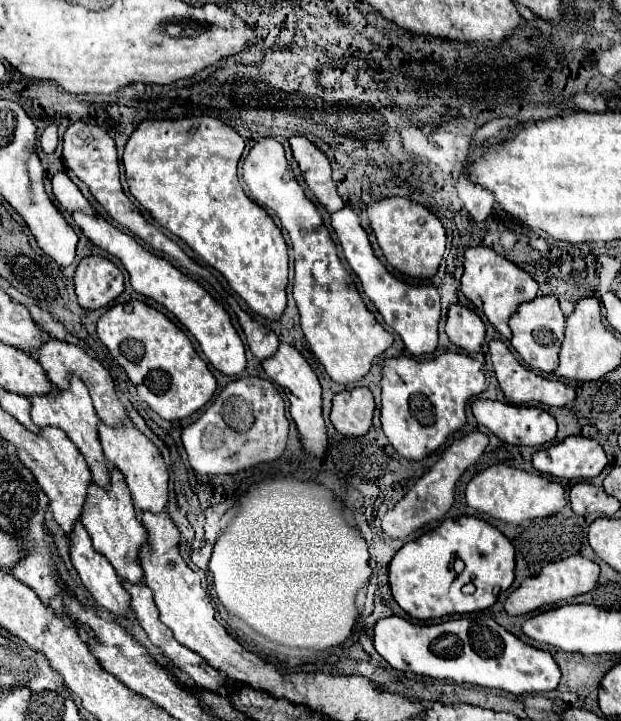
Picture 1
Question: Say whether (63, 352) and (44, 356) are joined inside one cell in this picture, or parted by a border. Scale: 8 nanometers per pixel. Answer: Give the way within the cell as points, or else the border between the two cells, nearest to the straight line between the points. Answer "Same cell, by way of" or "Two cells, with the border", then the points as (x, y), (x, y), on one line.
Same cell, by way of (61, 345)

